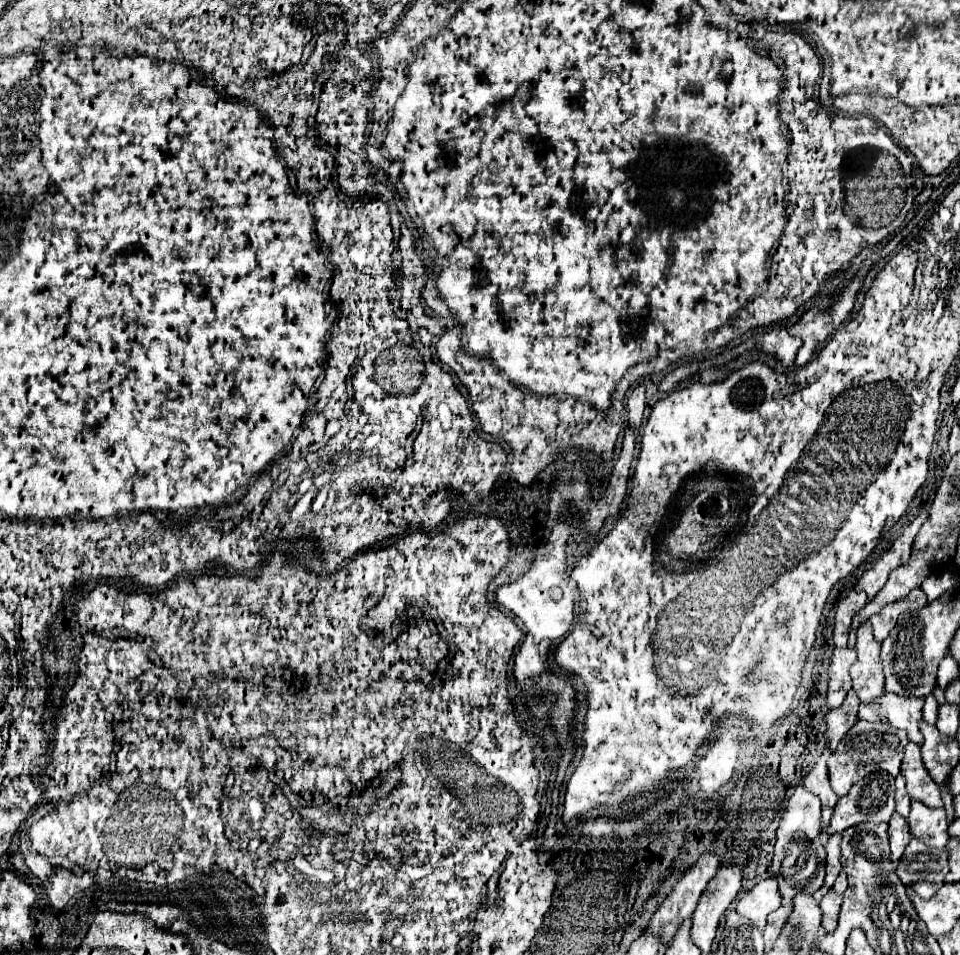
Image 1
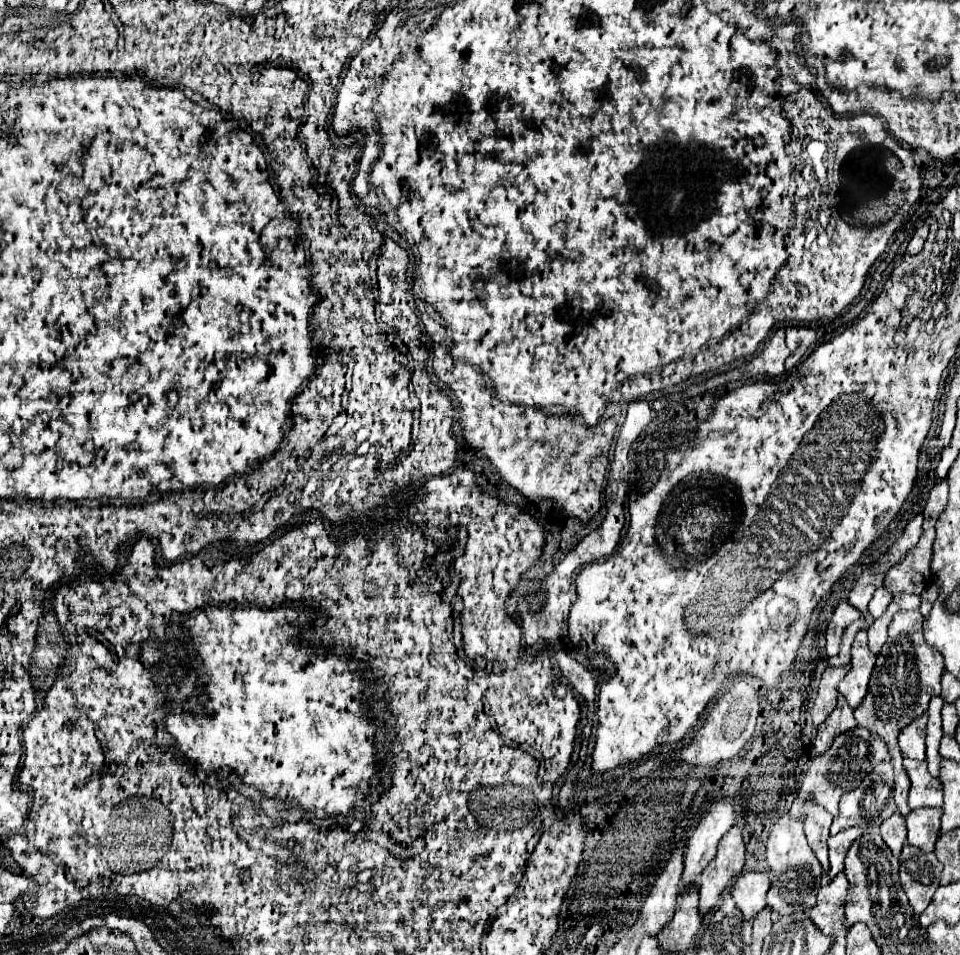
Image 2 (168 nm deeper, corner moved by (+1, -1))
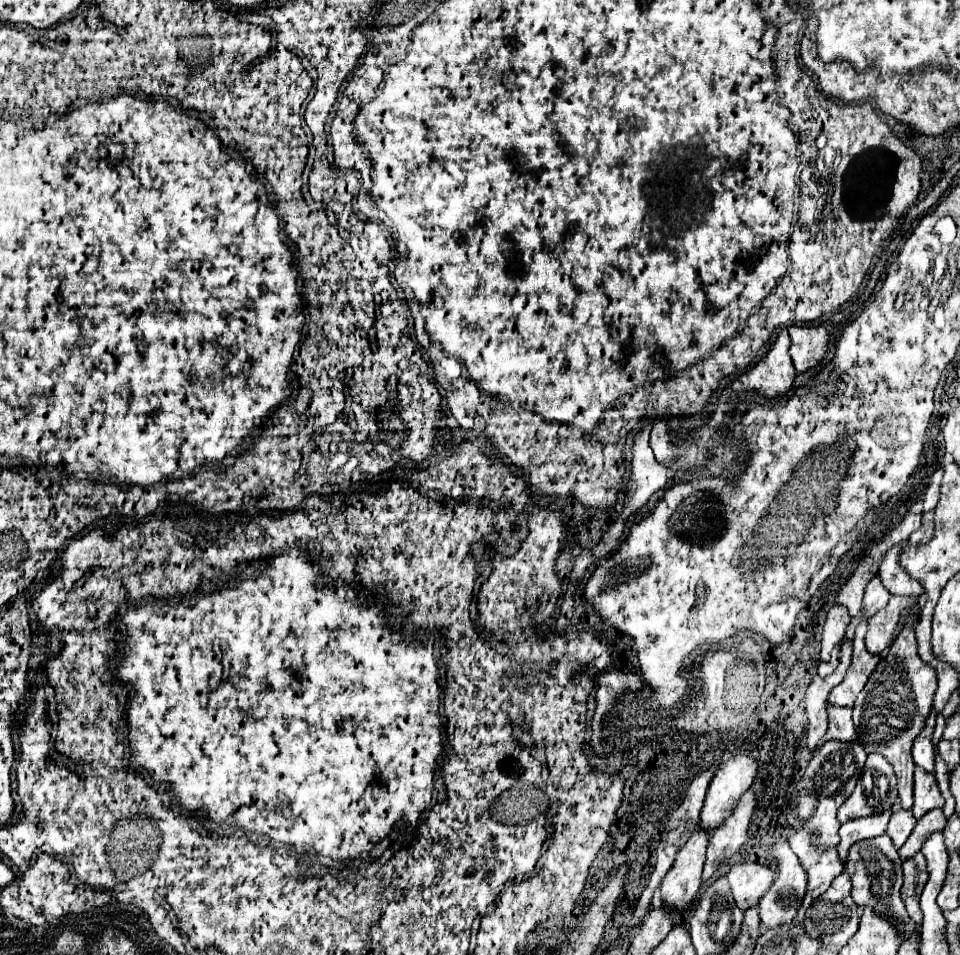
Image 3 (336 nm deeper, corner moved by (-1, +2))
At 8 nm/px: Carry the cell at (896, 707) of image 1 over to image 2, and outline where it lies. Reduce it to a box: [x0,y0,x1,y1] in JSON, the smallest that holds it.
[900,713,928,761]

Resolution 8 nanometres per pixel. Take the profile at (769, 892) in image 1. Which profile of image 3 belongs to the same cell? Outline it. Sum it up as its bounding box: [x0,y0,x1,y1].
[726,866,774,910]

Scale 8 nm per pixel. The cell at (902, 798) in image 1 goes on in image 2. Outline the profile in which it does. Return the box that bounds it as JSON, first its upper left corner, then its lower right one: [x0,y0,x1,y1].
[854,611,944,817]

